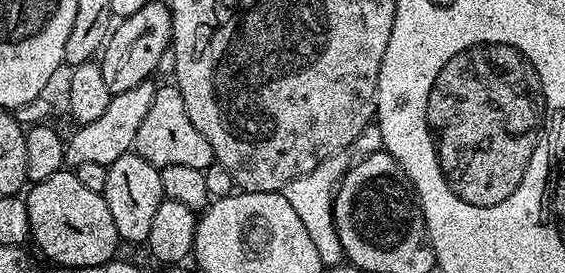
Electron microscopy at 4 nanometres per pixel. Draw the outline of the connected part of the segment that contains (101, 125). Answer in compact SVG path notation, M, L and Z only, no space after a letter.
M143 80L133 90L116 92L112 95L109 106L105 106L104 112L97 119L88 124L80 124L74 130L75 133L66 137L68 165L80 168L85 162L97 162L98 164L112 164L117 162L125 153L132 151L137 138L137 129L145 114L149 114L149 106L153 106L156 85L151 80Z

